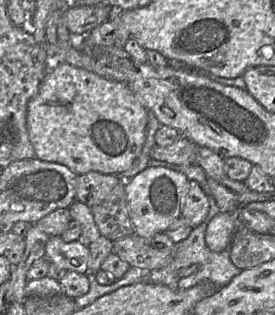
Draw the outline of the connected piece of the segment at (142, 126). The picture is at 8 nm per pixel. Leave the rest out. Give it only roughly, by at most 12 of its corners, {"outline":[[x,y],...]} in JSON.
{"outline":[[50,64],[27,105],[35,157],[122,174],[148,110],[126,83]]}

